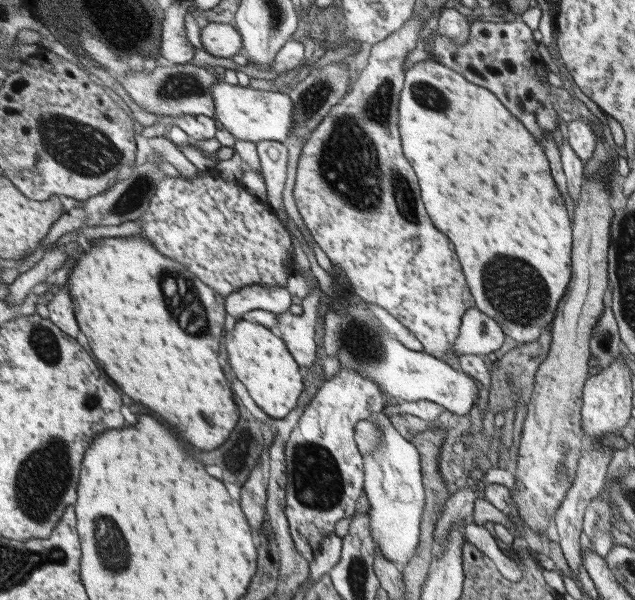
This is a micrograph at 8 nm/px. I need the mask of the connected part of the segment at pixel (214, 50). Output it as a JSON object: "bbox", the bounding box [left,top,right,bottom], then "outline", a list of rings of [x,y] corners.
{"bbox":[201,23,242,59],"outline":[[[208,23],[201,29],[201,40],[205,50],[213,57],[230,59],[242,53],[241,38],[227,23]]]}

